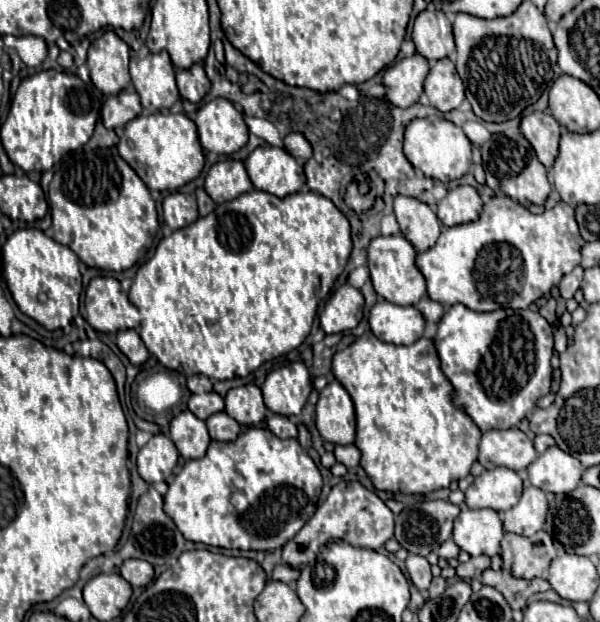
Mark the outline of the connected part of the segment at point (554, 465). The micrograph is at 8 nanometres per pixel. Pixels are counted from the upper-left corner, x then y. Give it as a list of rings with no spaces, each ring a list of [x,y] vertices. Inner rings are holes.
[[[550,446],[528,466],[528,480],[532,486],[544,492],[568,494],[568,490],[578,486],[582,472],[584,468],[578,458],[570,456],[558,446]]]

